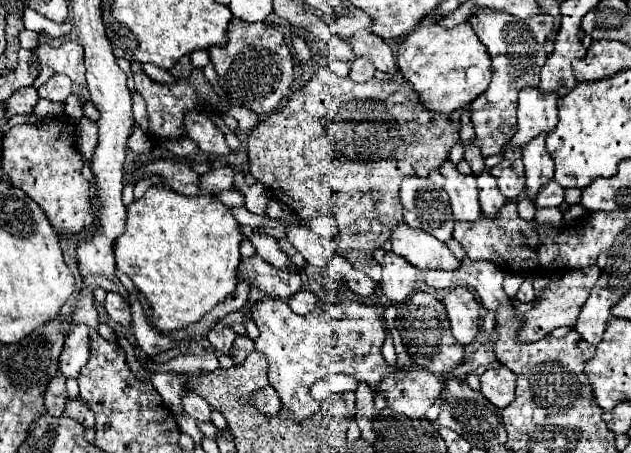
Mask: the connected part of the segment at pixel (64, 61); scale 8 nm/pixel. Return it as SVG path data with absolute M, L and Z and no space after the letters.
M39 33L37 47L33 49L31 73L39 75L41 67L51 67L55 73L65 73L71 77L73 83L85 83L85 67L83 67L83 51L79 43L65 39L61 47L53 47L49 33Z

